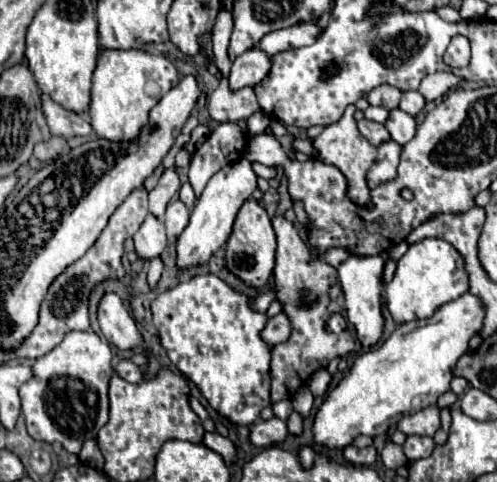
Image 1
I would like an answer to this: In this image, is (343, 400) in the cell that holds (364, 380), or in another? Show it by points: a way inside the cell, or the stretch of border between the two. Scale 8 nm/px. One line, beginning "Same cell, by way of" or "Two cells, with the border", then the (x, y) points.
Same cell, by way of (353, 391)

